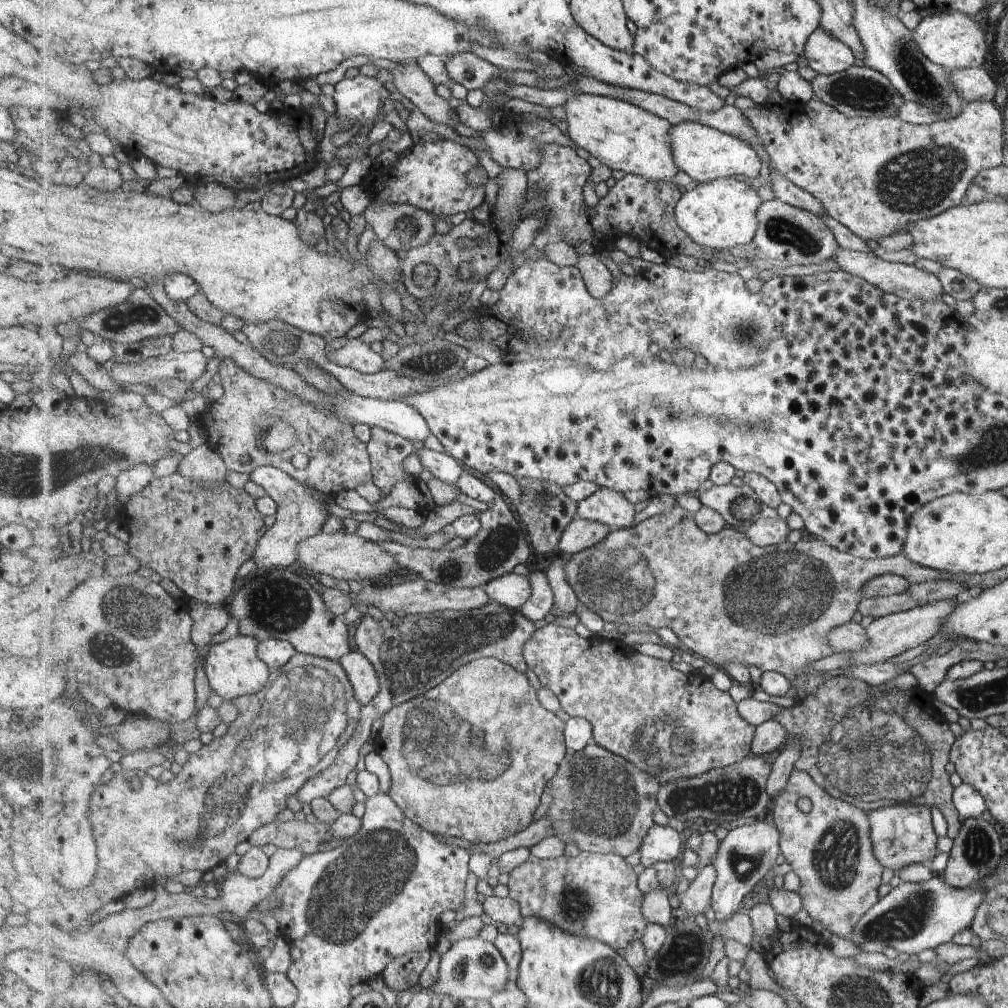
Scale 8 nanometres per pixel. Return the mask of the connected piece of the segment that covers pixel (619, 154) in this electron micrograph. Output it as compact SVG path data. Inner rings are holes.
M577 93L565 102L563 108L567 116L567 134L576 146L588 151L595 162L610 166L612 169L622 170L627 175L644 176L650 181L671 181L679 172L680 168L674 159L670 143L672 124L668 120L626 100L591 93Z

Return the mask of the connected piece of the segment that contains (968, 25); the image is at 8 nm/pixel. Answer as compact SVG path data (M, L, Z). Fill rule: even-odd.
M947 10L923 17L917 27L913 29L913 38L925 58L947 71L981 67L983 56L987 54L985 36L983 36L981 26L959 11Z

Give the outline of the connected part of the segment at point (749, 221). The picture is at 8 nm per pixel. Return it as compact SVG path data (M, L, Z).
M721 177L686 191L676 204L676 219L695 243L709 248L711 253L732 252L753 242L760 224L758 211L763 204L759 192L747 180Z

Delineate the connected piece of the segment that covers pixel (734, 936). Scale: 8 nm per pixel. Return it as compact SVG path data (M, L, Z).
M747 911L737 912L726 921L715 918L710 922L710 928L715 938L724 937L727 940L736 940L749 948L755 940L755 930L753 930Z

